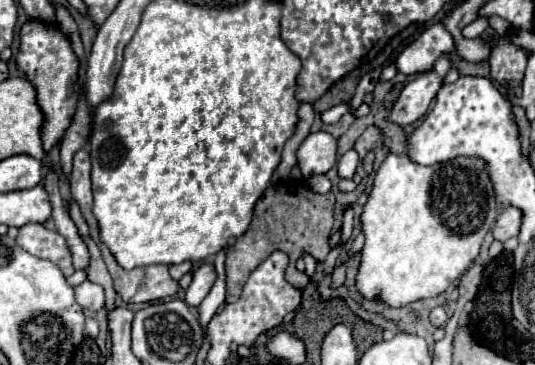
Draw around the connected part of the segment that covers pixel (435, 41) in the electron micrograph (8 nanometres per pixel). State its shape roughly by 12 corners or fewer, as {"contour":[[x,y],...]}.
{"contour":[[441,22],[427,26],[395,60],[401,74],[427,72],[455,42]]}

